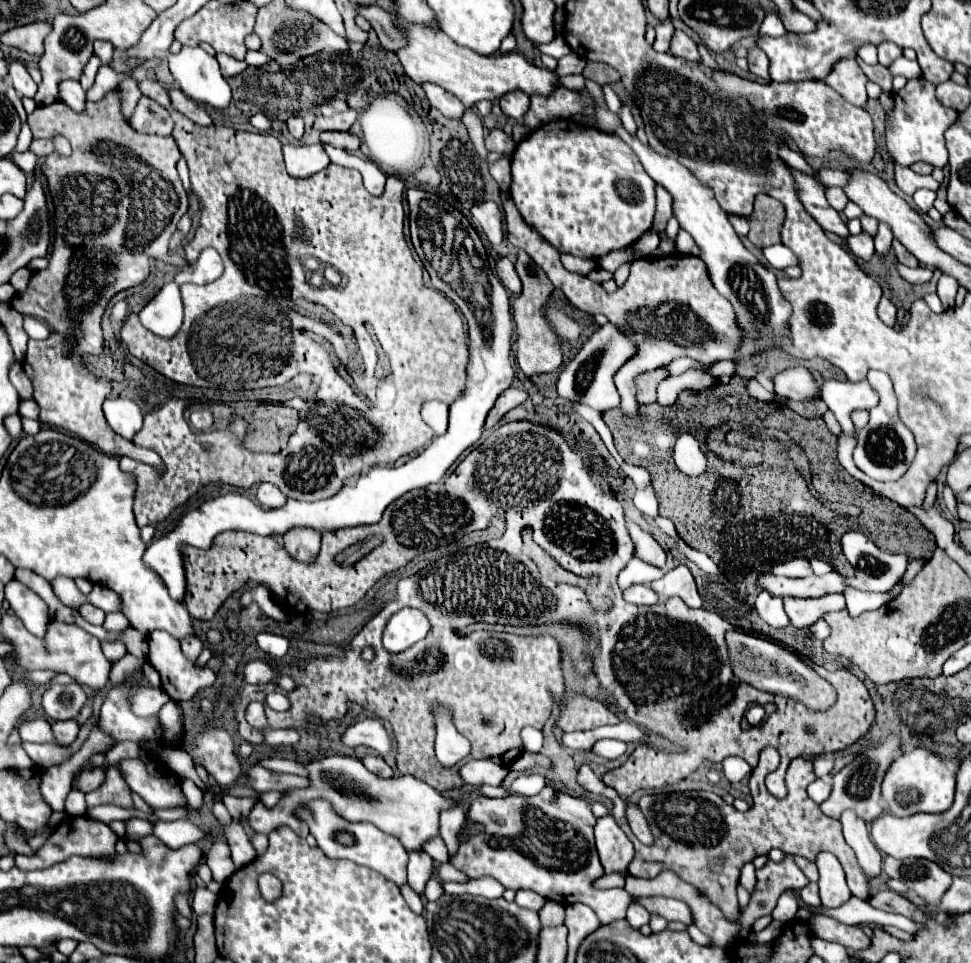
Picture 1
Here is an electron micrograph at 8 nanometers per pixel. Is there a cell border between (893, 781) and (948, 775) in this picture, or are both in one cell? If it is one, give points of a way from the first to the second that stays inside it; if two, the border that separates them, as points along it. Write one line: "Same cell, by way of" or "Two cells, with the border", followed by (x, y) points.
Same cell, by way of (939, 783)

